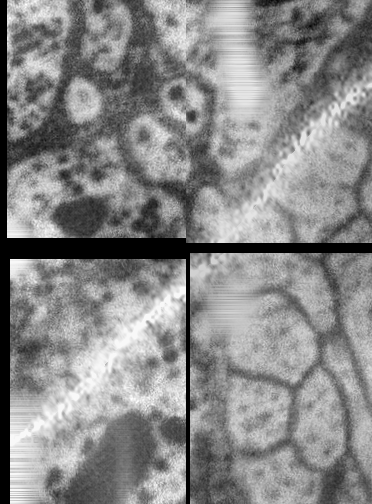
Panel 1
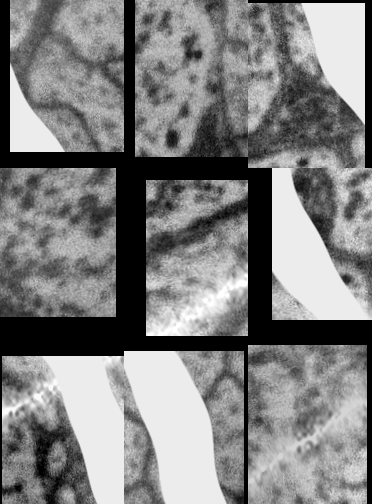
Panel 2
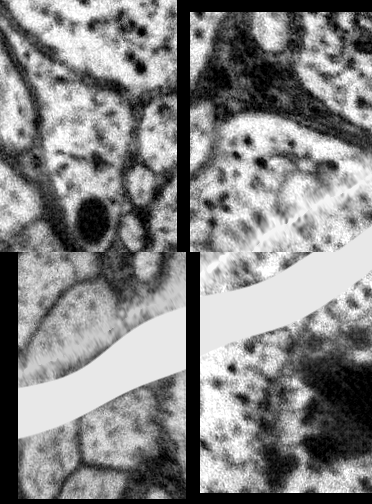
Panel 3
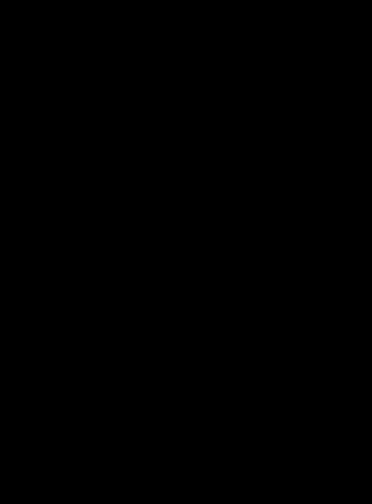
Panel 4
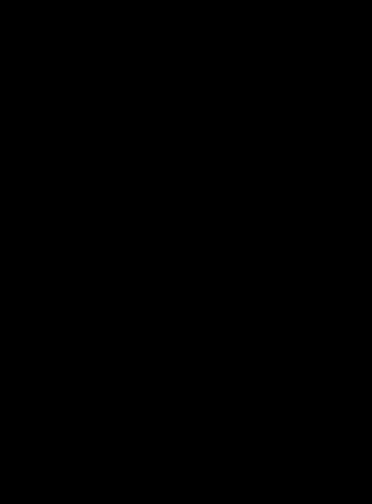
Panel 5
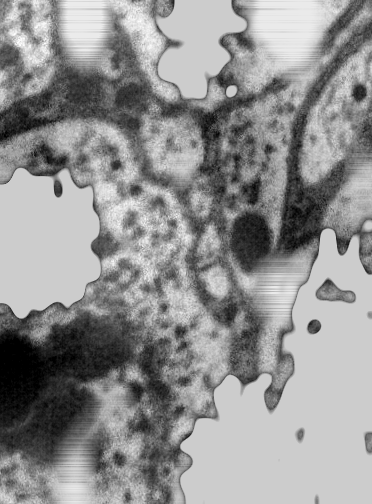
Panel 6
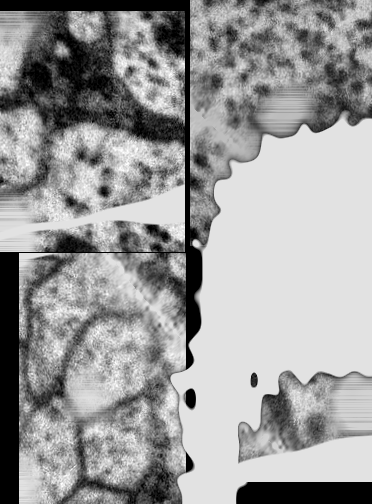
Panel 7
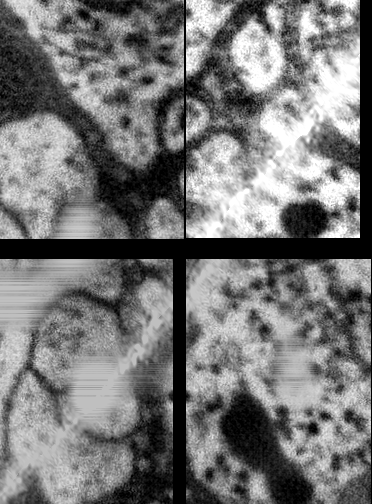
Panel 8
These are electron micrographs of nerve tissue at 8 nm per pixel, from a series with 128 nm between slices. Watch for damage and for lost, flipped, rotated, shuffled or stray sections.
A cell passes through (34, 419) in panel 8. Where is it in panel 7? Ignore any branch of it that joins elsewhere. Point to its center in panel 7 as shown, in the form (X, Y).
(48, 471)

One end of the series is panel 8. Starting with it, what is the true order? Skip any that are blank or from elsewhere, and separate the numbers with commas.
8, 1, 2, 7, 3, 6

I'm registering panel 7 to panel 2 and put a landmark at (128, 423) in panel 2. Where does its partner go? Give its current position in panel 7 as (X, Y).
(106, 412)

